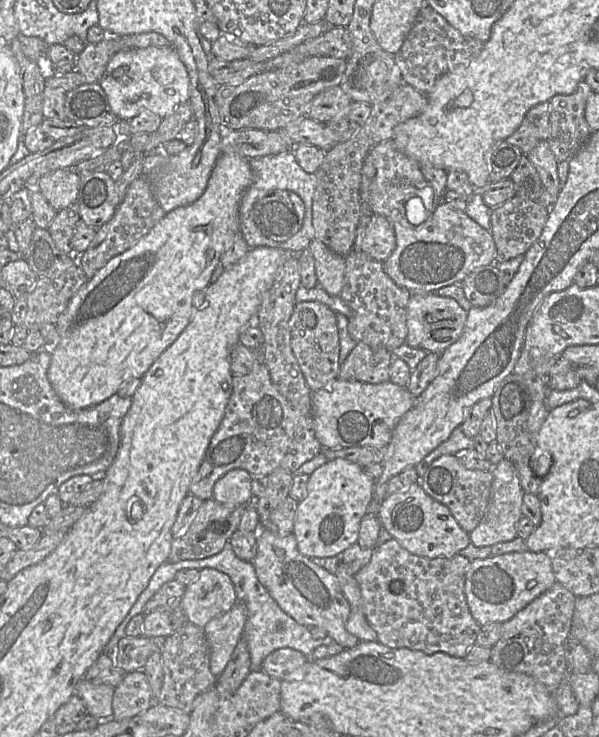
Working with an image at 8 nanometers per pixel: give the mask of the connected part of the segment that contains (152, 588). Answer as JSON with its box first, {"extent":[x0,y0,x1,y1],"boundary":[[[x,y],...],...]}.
{"extent":[125,541,335,671],"boundary":[[[230,541],[226,542],[224,548],[218,554],[211,557],[197,560],[182,560],[175,563],[169,561],[162,563],[151,577],[148,586],[140,594],[125,619],[132,619],[138,614],[144,614],[145,605],[154,594],[165,583],[175,579],[178,571],[187,568],[193,568],[199,571],[204,568],[213,568],[230,577],[234,585],[237,601],[244,603],[247,609],[247,620],[242,637],[246,639],[248,644],[251,659],[250,671],[261,670],[261,664],[264,659],[278,649],[295,649],[311,658],[318,647],[330,645],[335,642],[329,636],[326,636],[324,639],[314,639],[307,627],[300,625],[291,616],[286,614],[270,596],[266,588],[259,582],[253,563],[238,558],[233,551]]]}

